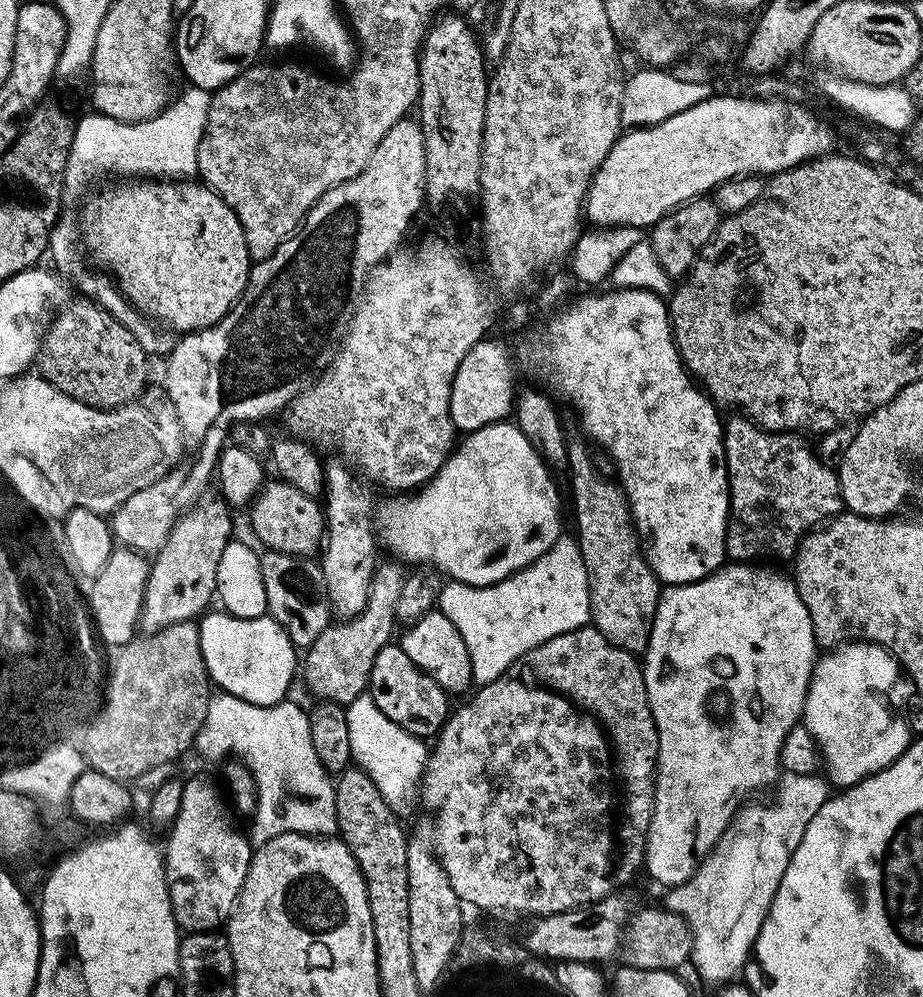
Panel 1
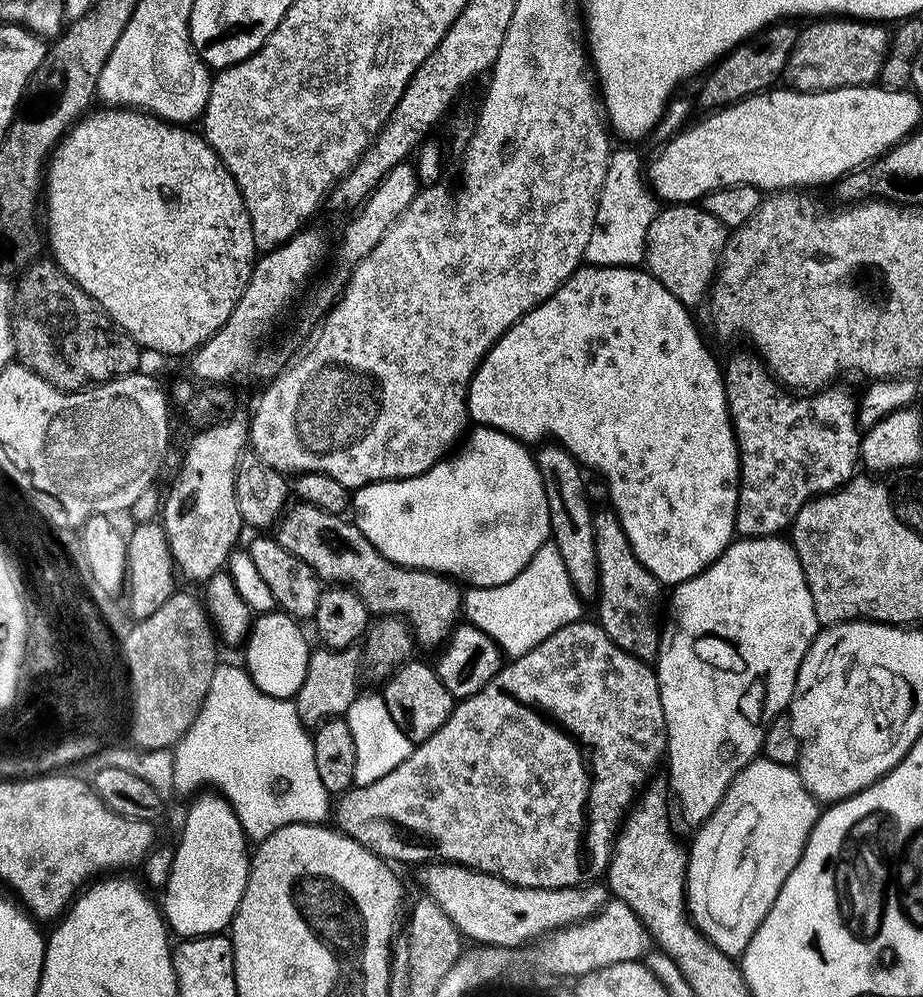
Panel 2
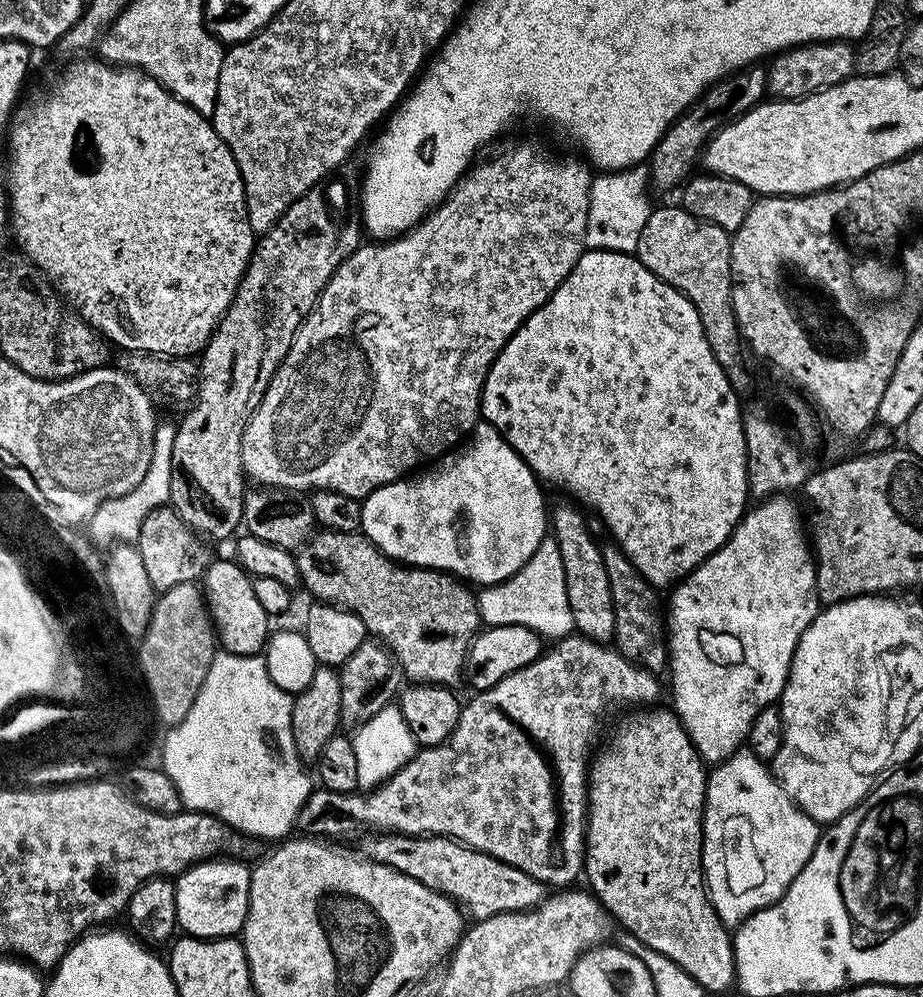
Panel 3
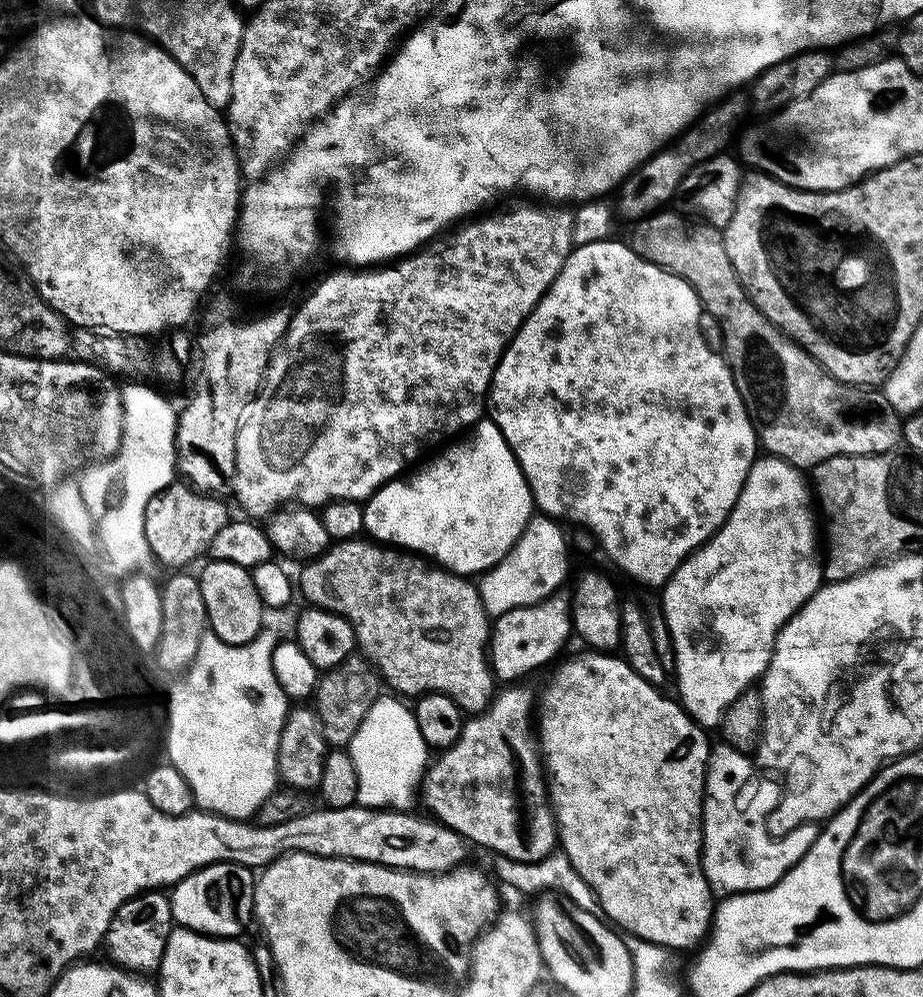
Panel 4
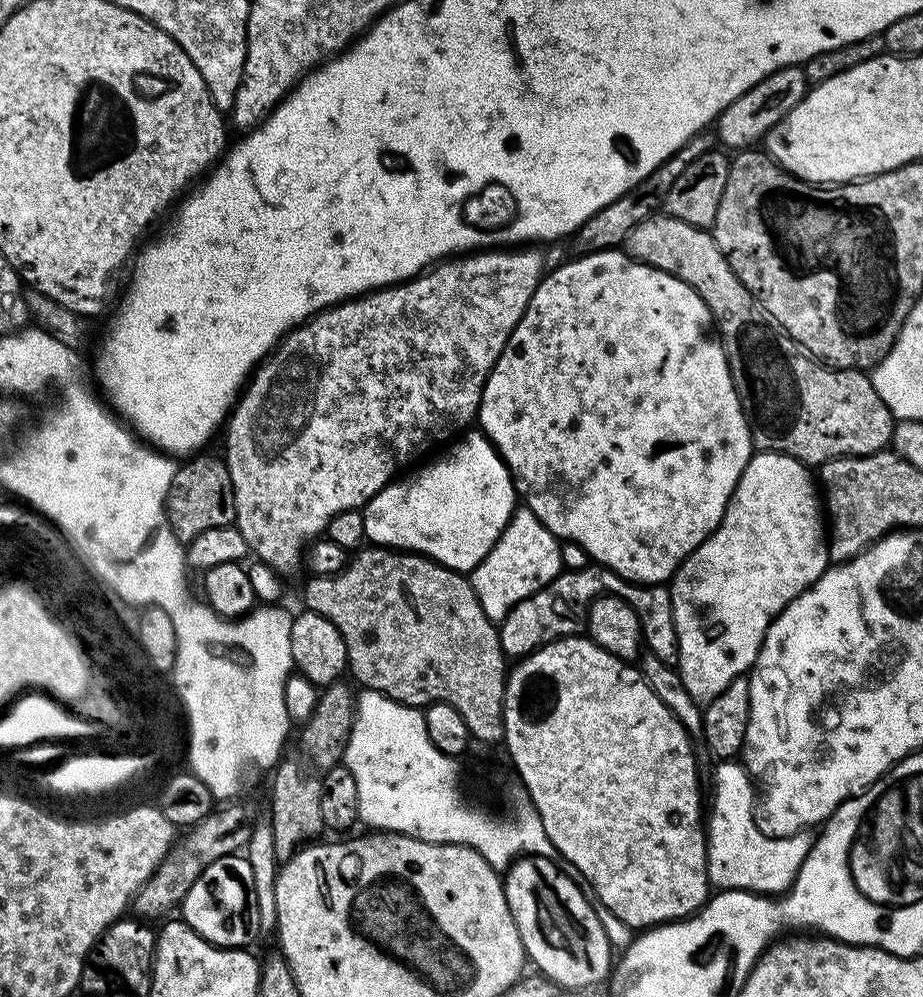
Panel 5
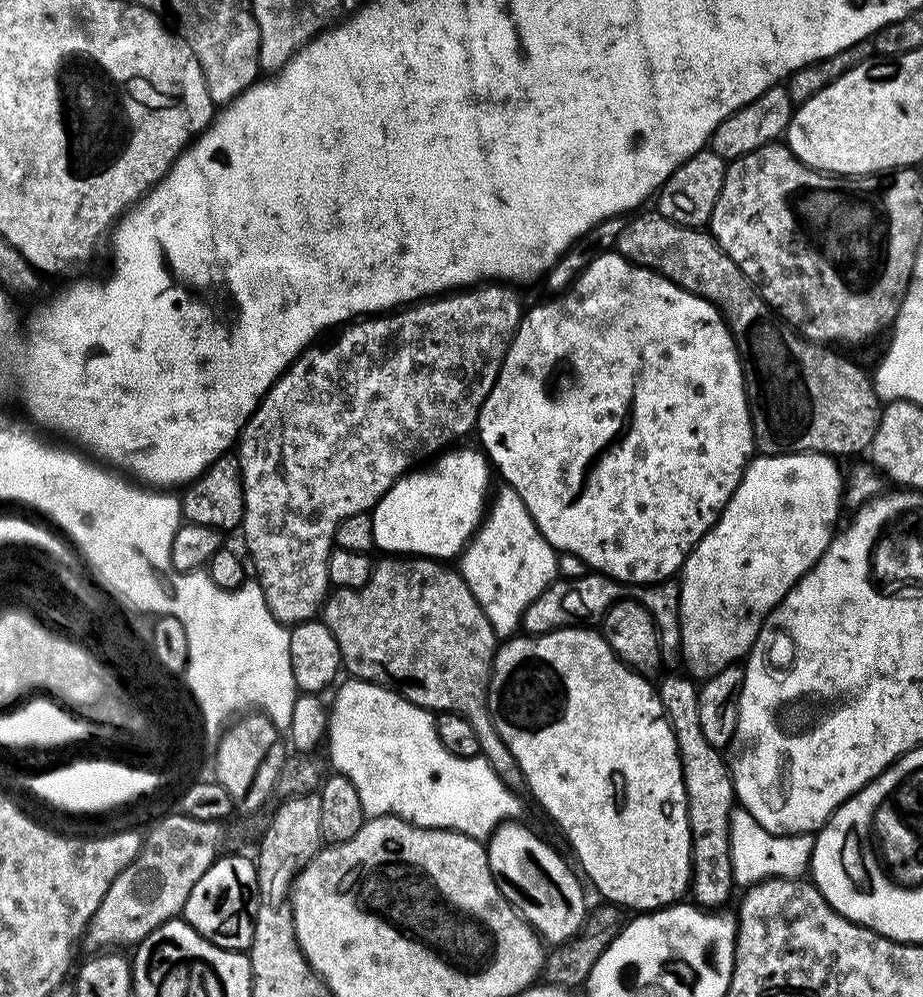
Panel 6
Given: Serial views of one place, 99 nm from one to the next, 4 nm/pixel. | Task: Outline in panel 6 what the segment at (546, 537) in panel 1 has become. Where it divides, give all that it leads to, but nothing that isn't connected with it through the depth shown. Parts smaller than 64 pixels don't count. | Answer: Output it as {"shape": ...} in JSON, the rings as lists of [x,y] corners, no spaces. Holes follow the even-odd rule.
{"shape":[[[453,447],[451,450],[444,450],[439,453],[421,472],[417,470],[409,471],[407,474],[400,477],[397,480],[396,485],[392,487],[387,494],[380,499],[376,504],[375,508],[371,509],[370,515],[374,522],[374,545],[377,549],[381,548],[381,553],[384,554],[407,554],[412,558],[431,558],[437,562],[448,562],[452,559],[459,557],[460,553],[464,551],[468,546],[468,541],[472,539],[476,534],[477,528],[480,527],[481,520],[486,515],[486,501],[490,496],[490,488],[488,492],[488,472],[490,473],[490,465],[488,457],[484,455],[483,451],[477,450],[475,447],[472,448],[456,448]]]}

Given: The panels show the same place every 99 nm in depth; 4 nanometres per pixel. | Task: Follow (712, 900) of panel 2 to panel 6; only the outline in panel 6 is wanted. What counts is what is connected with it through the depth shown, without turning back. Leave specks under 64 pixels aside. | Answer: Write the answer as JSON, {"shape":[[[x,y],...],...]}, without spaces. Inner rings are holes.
{"shape":[[[733,807],[730,814],[730,862],[732,879],[737,885],[751,886],[763,880],[795,880],[809,871],[815,835],[802,832],[799,836],[776,836],[754,822],[745,808]]]}

